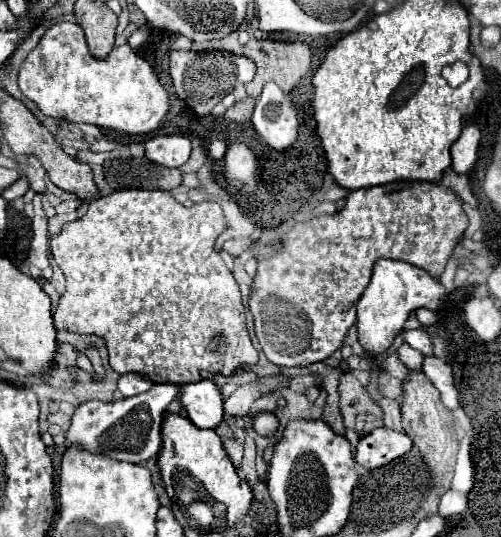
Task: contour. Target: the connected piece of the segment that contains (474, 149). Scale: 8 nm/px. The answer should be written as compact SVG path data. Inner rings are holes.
M469 120L463 128L461 136L451 146L451 158L453 158L451 168L459 174L469 172L477 160L481 132L478 125L474 124L474 120Z

